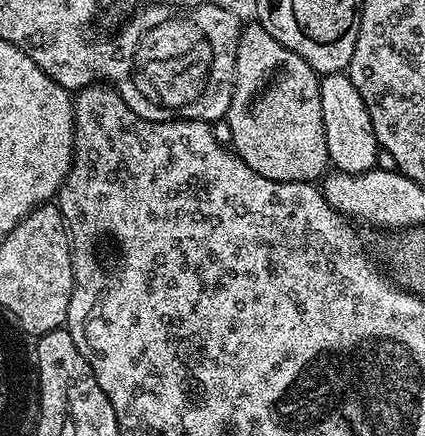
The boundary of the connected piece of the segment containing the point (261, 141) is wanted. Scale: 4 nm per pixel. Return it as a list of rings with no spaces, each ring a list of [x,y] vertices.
[[[260,24],[252,25],[246,25],[242,29],[241,35],[239,36],[239,44],[237,45],[237,55],[235,56],[233,95],[231,96],[231,104],[229,105],[229,113],[227,115],[229,138],[233,141],[231,143],[232,149],[235,151],[237,157],[241,158],[247,164],[247,168],[251,168],[259,176],[267,176],[267,180],[275,180],[276,182],[316,183],[331,166],[329,153],[327,152],[327,136],[323,132],[323,104],[319,104],[319,88],[321,87],[319,75],[298,54],[291,52],[287,48],[283,48],[283,44],[279,44],[279,40],[275,40],[275,36],[271,36],[271,32],[264,30]]]

